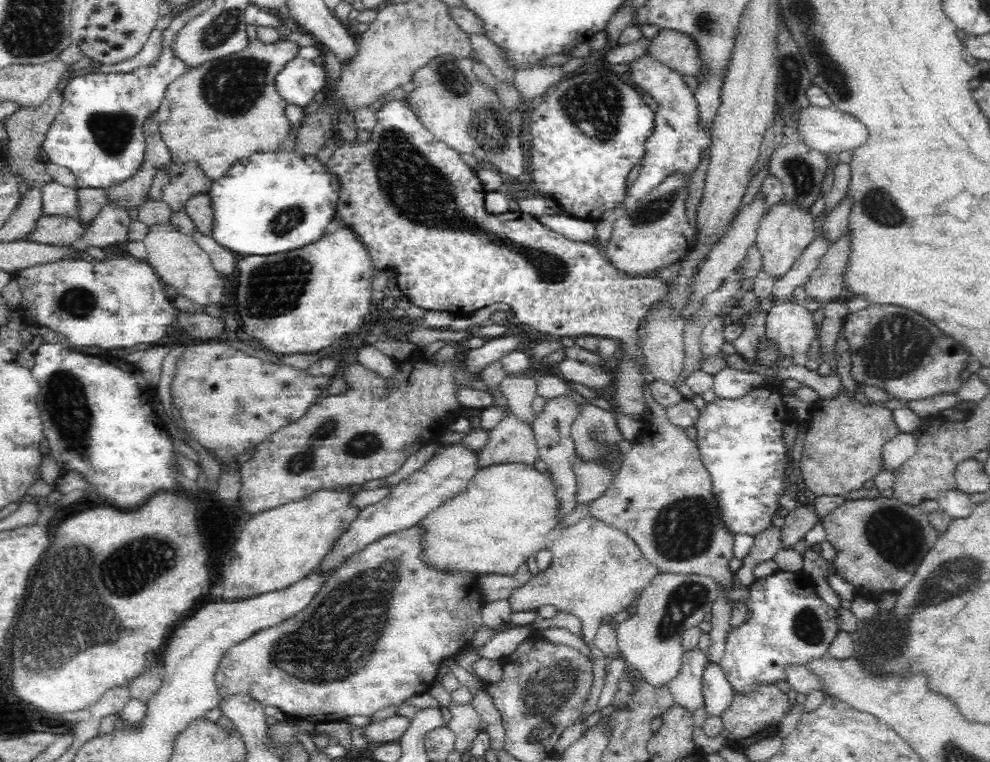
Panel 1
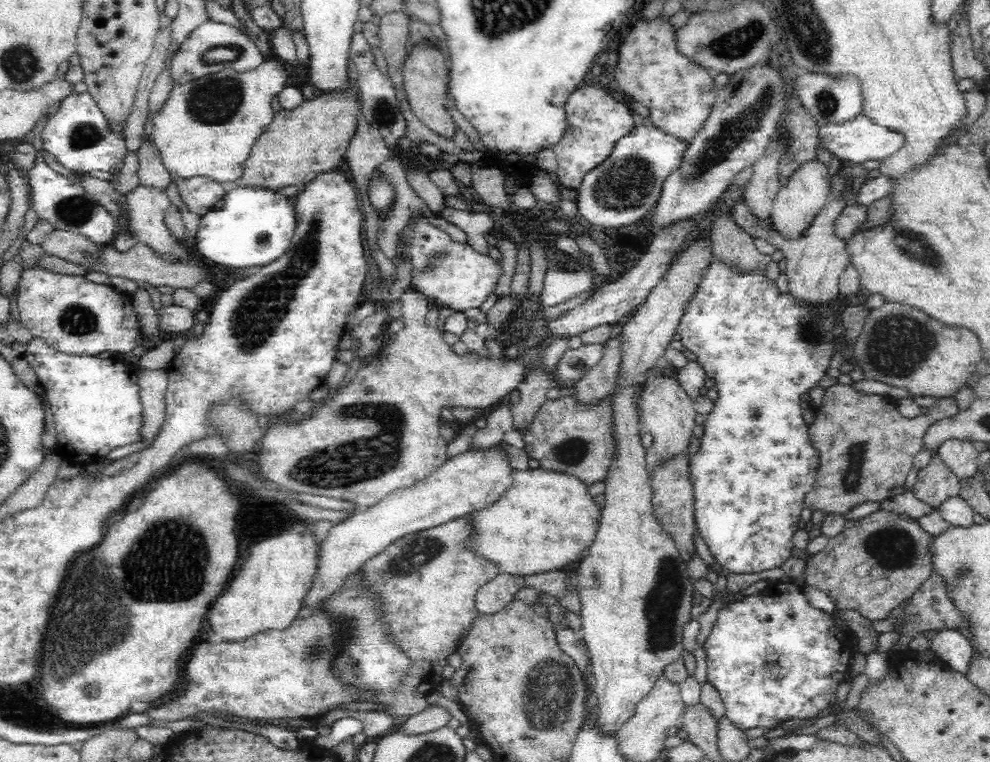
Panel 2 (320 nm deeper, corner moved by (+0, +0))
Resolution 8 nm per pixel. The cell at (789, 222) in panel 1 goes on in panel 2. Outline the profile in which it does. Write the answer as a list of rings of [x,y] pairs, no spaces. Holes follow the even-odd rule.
[[[817,160],[807,161],[795,170],[785,186],[780,188],[775,197],[769,215],[769,226],[778,231],[783,238],[800,238],[802,232],[810,226],[810,222],[820,212],[831,192],[831,182],[828,177],[828,166]]]

